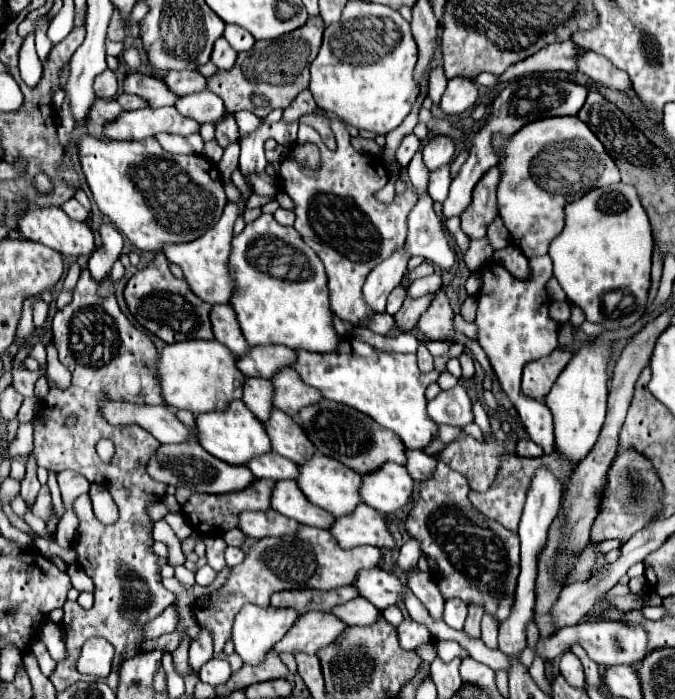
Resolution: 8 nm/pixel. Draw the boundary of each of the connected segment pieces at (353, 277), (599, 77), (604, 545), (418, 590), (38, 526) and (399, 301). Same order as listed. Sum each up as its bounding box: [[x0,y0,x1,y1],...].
[[278,120,418,326],[578,50,632,92],[568,539,624,584],[408,568,444,620],[24,504,48,536],[386,286,406,316]]

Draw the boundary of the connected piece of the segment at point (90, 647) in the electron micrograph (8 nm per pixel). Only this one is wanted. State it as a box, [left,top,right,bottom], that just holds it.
[76,638,113,678]

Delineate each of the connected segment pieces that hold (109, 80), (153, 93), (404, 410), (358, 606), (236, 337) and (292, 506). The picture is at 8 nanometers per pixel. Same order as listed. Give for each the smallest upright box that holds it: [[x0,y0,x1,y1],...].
[[94,70,118,98],[122,72,178,108],[292,338,442,450],[330,596,380,626],[210,304,248,356],[272,480,334,528]]

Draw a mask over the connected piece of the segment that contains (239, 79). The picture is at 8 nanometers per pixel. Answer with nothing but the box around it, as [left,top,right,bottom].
[208,18,324,118]

